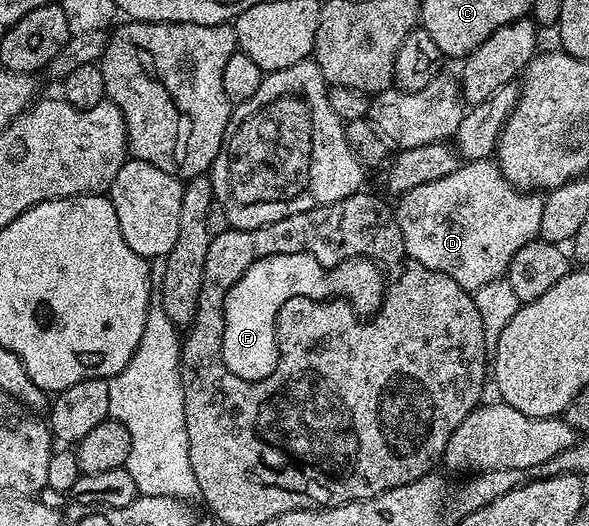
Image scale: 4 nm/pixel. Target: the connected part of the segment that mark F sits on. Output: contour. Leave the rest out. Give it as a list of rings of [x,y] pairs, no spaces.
[[[308,253],[264,256],[227,291],[222,316],[223,341],[220,355],[226,362],[226,367],[238,377],[262,380],[277,367],[280,358],[278,313],[283,312],[289,300],[306,298],[327,301],[341,298],[349,302],[357,314],[368,317],[379,310],[385,286],[381,268],[366,257],[346,259],[326,268]]]

